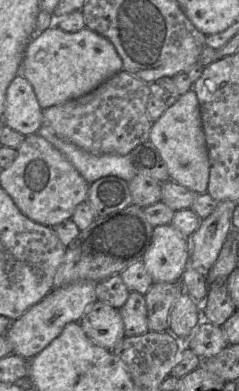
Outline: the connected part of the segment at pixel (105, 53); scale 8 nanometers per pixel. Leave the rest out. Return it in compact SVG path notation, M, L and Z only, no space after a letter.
M54 24L30 39L20 74L30 83L44 110L92 92L122 68L122 60L114 46L102 35L87 27L78 32L65 32Z

